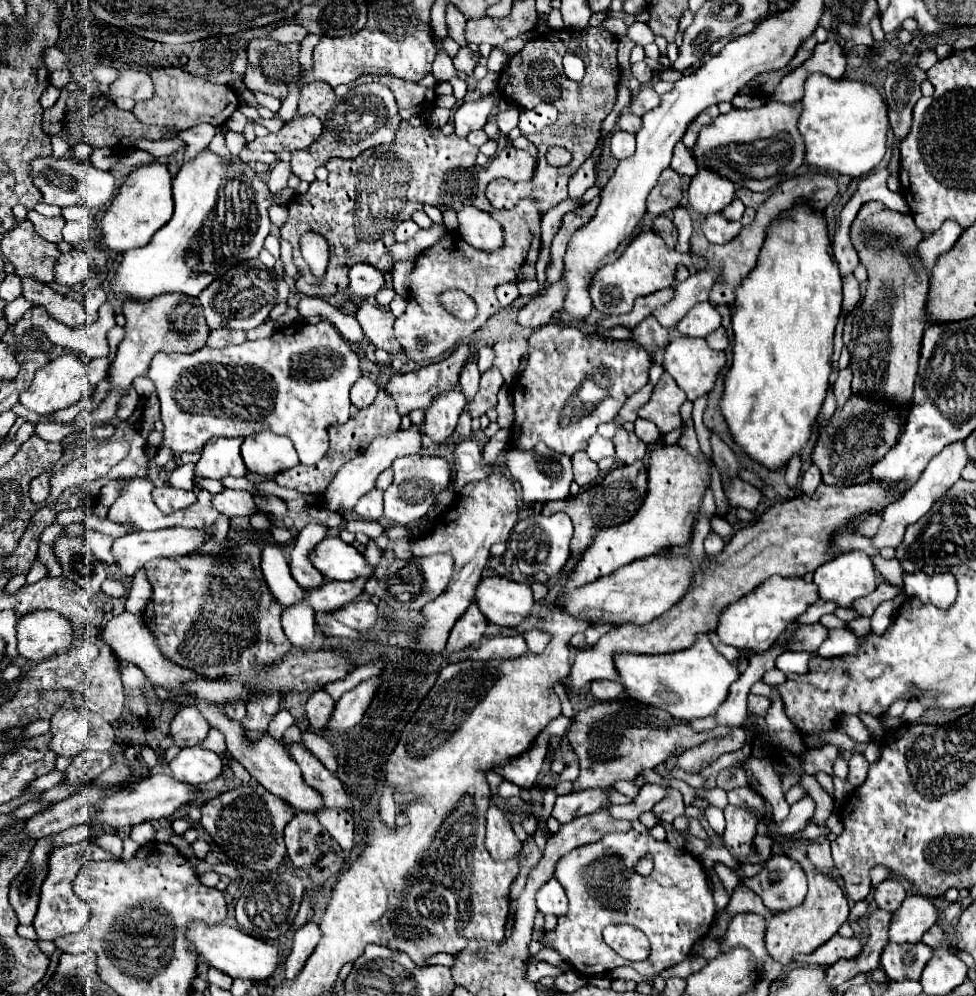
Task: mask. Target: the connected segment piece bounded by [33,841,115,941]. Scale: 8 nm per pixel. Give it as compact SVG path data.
M83 841L83 843L75 843L75 845L67 845L61 849L55 849L49 857L49 875L41 887L41 901L39 901L39 909L37 909L37 917L33 921L33 927L37 931L37 939L39 941L55 941L61 935L71 935L71 933L79 933L87 921L89 921L89 907L85 901L81 901L73 889L71 883L77 877L79 869L87 863L87 861L105 861L105 859L115 859L113 855L109 855L107 851L103 851L101 847L97 847L91 841Z

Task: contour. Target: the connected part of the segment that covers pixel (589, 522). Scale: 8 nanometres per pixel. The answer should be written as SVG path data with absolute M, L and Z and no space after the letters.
M637 461L633 465L619 465L613 471L609 471L601 483L587 487L581 495L569 497L565 501L553 501L543 507L545 515L553 515L557 511L567 513L575 527L575 533L571 539L571 557L567 559L565 567L561 569L563 573L571 575L577 569L577 563L581 561L585 547L589 547L589 543L593 543L593 531L597 531L597 527L615 527L617 523L625 523L625 519L629 519L629 515L633 515L633 511L637 507L641 507L641 499L645 499L647 477L649 475L647 475L647 467L643 461Z

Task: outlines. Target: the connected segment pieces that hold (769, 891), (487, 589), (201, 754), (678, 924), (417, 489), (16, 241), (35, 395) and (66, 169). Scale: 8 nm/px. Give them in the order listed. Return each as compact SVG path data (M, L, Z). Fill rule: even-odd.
M771 855L765 867L743 883L763 899L769 911L777 913L801 905L807 895L807 877L787 855Z
M505 577L481 579L473 601L481 607L485 619L499 627L519 625L535 605L529 585Z
M185 747L169 763L169 771L175 779L189 785L209 783L221 775L223 759L221 755L203 747Z
M633 829L627 831L627 833L609 833L599 843L577 847L575 851L571 851L569 855L563 855L557 861L555 877L567 893L569 913L559 919L559 925L557 925L555 931L545 933L545 941L549 941L553 945L553 949L559 951L565 957L565 961L571 967L575 967L577 971L581 971L583 975L603 973L603 971L611 971L611 969L621 967L621 965L629 965L635 971L639 971L643 977L653 979L663 969L673 967L673 965L681 963L683 959L687 959L689 953L691 953L691 947L695 945L695 941L699 941L709 931L709 927L715 919L715 901L713 901L711 889L707 885L705 871L703 871L701 863L697 861L697 857L693 857L685 849L671 847L667 841L655 841L649 833L639 835ZM645 853L653 855L655 869L653 869L651 875L639 877L633 871L633 865ZM609 923L627 923L627 925L633 925L633 927L641 929L647 935L649 943L651 943L651 955L641 963L631 963L631 961L619 957L603 941L603 935L601 935L603 929Z
M399 457L393 463L395 479L385 489L385 517L401 527L409 527L419 521L435 501L435 495L441 493L451 479L451 465L443 457Z
M21 221L3 235L1 253L17 267L19 277L33 277L39 283L53 281L53 269L61 255L55 243L35 233L31 221Z
M65 353L35 373L31 387L21 395L19 403L29 411L35 411L39 415L47 415L47 413L55 413L59 409L71 407L81 397L91 395L91 393L93 393L93 387L87 379L87 365L75 353Z
M41 157L33 159L31 175L35 187L41 191L43 201L57 207L69 205L87 205L87 207L101 207L113 199L115 193L115 179L109 171L99 171L89 161L77 161L73 157Z

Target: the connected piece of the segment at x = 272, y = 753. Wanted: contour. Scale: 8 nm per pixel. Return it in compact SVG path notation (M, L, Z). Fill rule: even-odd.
M195 703L195 707L207 717L209 725L219 729L225 739L227 739L227 751L251 773L251 777L255 777L267 791L271 791L273 795L285 799L295 811L301 813L317 813L321 809L325 809L325 805L321 803L321 795L317 795L317 791L313 791L313 787L309 787L303 779L301 779L301 771L299 765L289 757L289 753L285 751L285 747L281 745L281 741L275 741L273 737L269 737L267 733L259 739L259 741L247 741L241 729L241 723L229 721L223 715L223 707L213 705L213 703Z

